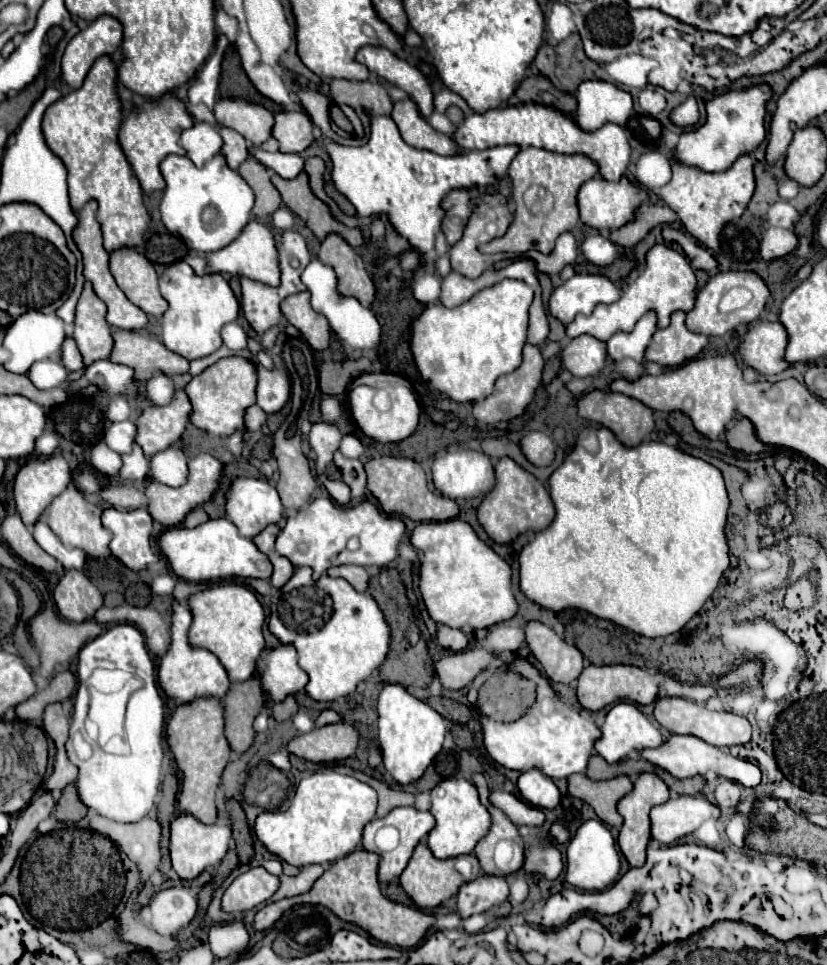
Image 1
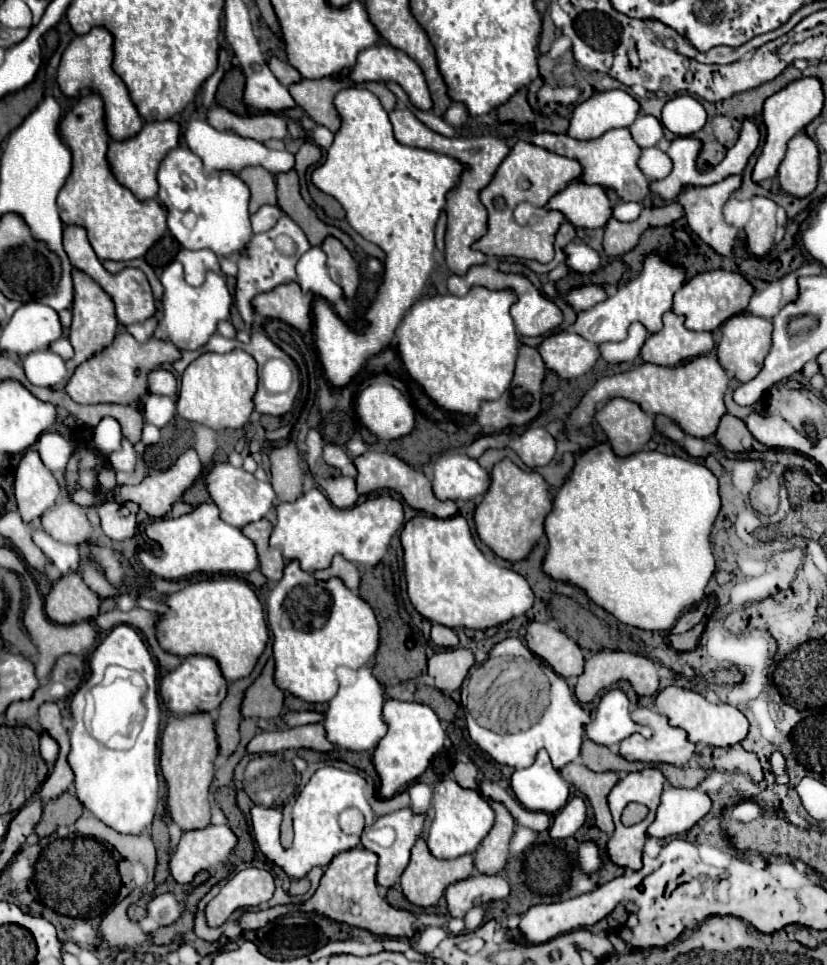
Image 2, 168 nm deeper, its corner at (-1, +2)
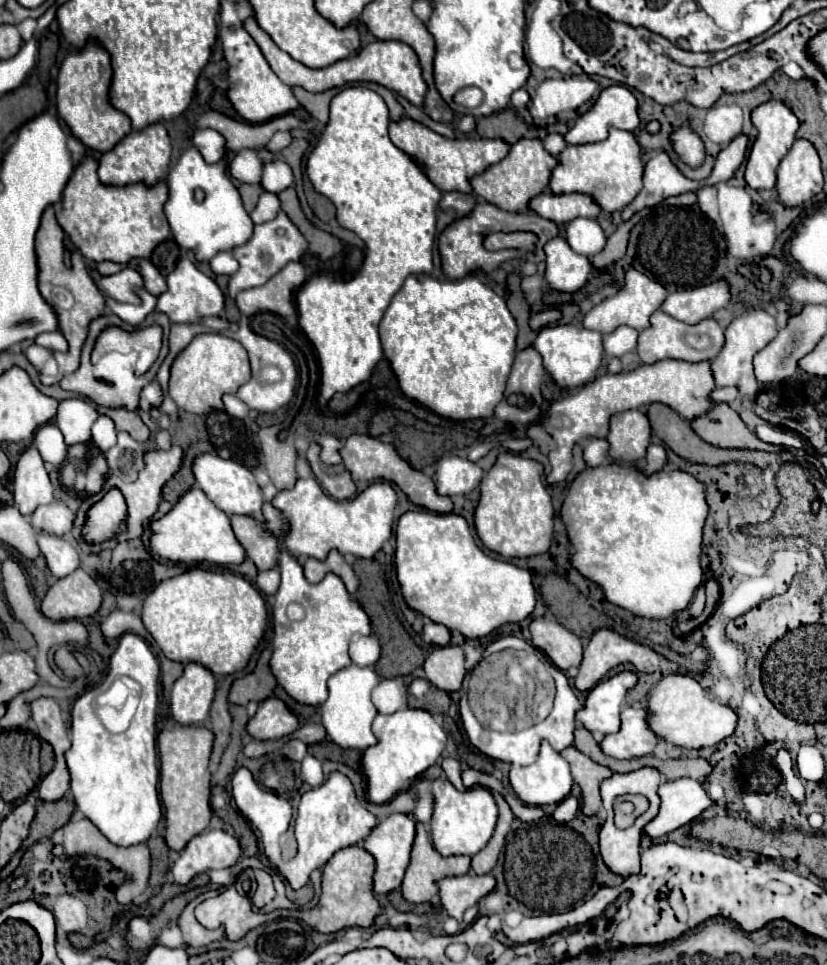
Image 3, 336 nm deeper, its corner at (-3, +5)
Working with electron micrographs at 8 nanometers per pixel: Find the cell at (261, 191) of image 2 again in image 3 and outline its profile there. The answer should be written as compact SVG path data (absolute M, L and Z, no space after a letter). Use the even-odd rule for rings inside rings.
M247 183L239 185L239 193L241 193L243 207L245 207L245 211L247 211L247 213L251 213L251 211L255 209L257 199L259 199L259 195L261 195L261 191L263 191L263 187L261 187L261 185L247 185Z

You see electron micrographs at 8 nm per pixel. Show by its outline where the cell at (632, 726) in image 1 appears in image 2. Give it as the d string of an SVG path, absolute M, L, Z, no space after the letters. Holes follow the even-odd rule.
M609 690L597 706L597 716L585 726L585 734L595 744L617 746L627 736L639 732L639 724L631 720L629 698L621 690Z

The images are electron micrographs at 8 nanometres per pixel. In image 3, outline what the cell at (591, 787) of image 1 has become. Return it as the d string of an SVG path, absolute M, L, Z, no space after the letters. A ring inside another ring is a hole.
M565 747L561 751L561 757L569 761L573 781L581 789L581 813L583 815L595 815L597 809L601 807L599 785L603 779L611 777L613 771L609 767L603 767L603 765L595 763L593 759L585 757L575 747Z

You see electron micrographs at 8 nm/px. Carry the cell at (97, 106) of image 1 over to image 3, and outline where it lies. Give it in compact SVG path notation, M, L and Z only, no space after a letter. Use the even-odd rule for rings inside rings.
M87 157L73 171L73 175L63 191L61 211L57 211L57 221L87 261L129 263L131 259L137 259L137 257L147 259L153 253L153 249L169 237L169 223L165 219L165 213L163 213L165 201L167 201L167 183L165 181L159 181L153 187L147 187L145 183L141 183L141 189L135 189L135 185L127 185L127 187L101 185L97 181L97 161Z

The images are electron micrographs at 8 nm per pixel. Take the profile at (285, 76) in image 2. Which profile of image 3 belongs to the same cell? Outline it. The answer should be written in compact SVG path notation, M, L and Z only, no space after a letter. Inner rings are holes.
M253 17L245 19L243 21L245 25L245 31L255 39L255 43L261 47L265 59L269 61L271 69L277 73L277 77L281 77L281 81L289 87L303 87L311 93L321 93L325 89L333 89L333 87L343 87L347 83L357 83L357 81L365 81L365 83L377 83L377 85L383 85L395 93L399 93L401 97L405 97L407 101L411 101L413 105L421 105L423 103L423 97L425 97L425 91L427 91L427 85L421 77L421 67L419 67L419 61L417 61L417 55L415 51L401 43L401 41L373 41L369 45L365 45L361 51L357 51L353 57L347 57L347 59L341 59L329 67L323 67L323 69L309 69L305 67L303 63L291 59L285 51L281 51L273 39L257 25L257 21Z

